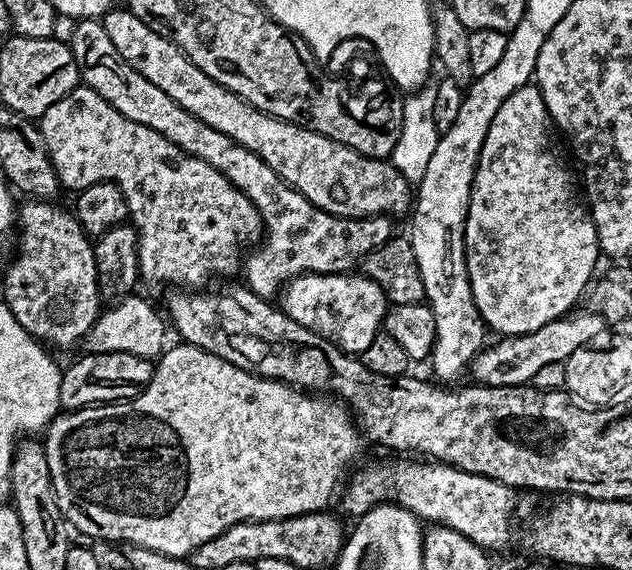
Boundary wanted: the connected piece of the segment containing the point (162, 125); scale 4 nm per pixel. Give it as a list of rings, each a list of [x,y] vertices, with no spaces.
[[[93,18],[76,21],[69,45],[79,65],[82,85],[93,88],[93,92],[97,92],[97,96],[101,96],[110,106],[117,108],[117,112],[121,112],[121,116],[125,116],[137,124],[145,124],[145,128],[153,128],[153,132],[161,132],[173,144],[180,146],[186,154],[197,156],[201,160],[205,160],[205,164],[217,168],[237,189],[245,192],[245,196],[255,205],[257,212],[263,218],[264,235],[261,244],[252,249],[256,250],[248,258],[246,255],[241,270],[242,273],[247,273],[245,285],[257,296],[268,300],[274,299],[297,272],[341,274],[354,271],[362,263],[365,255],[373,252],[373,248],[385,244],[385,240],[389,240],[393,236],[392,219],[388,215],[372,214],[369,218],[342,218],[317,208],[308,198],[301,196],[299,192],[280,180],[277,172],[273,172],[273,168],[269,168],[269,164],[265,164],[265,160],[261,160],[261,156],[249,152],[249,148],[237,144],[229,136],[217,132],[217,128],[209,128],[209,124],[205,124],[197,116],[182,110],[172,98],[165,96],[165,92],[161,88],[157,88],[157,84],[149,84],[149,80],[145,80],[145,76],[141,76],[141,72],[137,72],[133,68],[129,68],[129,64],[125,64],[125,60],[119,55],[117,48],[113,48],[113,40],[109,40],[109,32],[105,32],[102,21]]]

